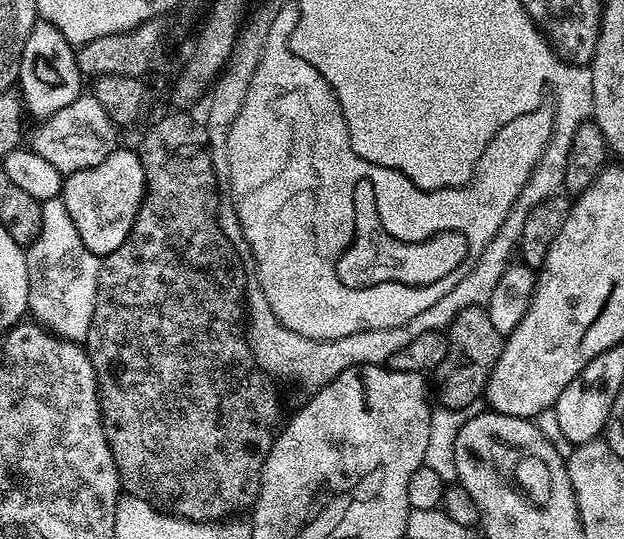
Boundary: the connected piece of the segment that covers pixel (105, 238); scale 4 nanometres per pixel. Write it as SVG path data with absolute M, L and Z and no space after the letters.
M117 148L102 164L67 175L62 199L86 248L97 256L114 252L126 240L144 199L144 169L139 153Z

